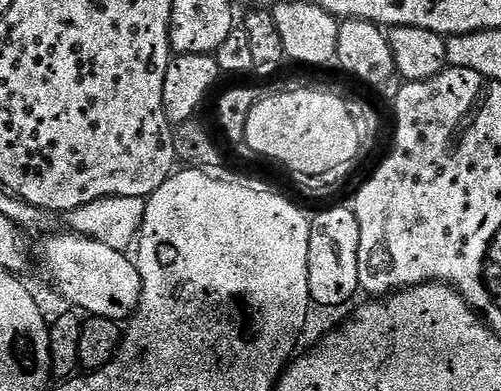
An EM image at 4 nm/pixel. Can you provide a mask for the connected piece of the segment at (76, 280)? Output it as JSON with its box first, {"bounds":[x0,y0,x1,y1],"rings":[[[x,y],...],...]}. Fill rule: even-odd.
{"bounds":[38,232,142,323],"rings":[[[61,232],[39,247],[38,257],[47,275],[58,284],[59,295],[70,304],[67,306],[92,317],[107,317],[119,323],[133,317],[142,294],[137,264],[131,258],[129,261],[123,250],[108,247],[91,237],[81,237],[79,233]]]}

